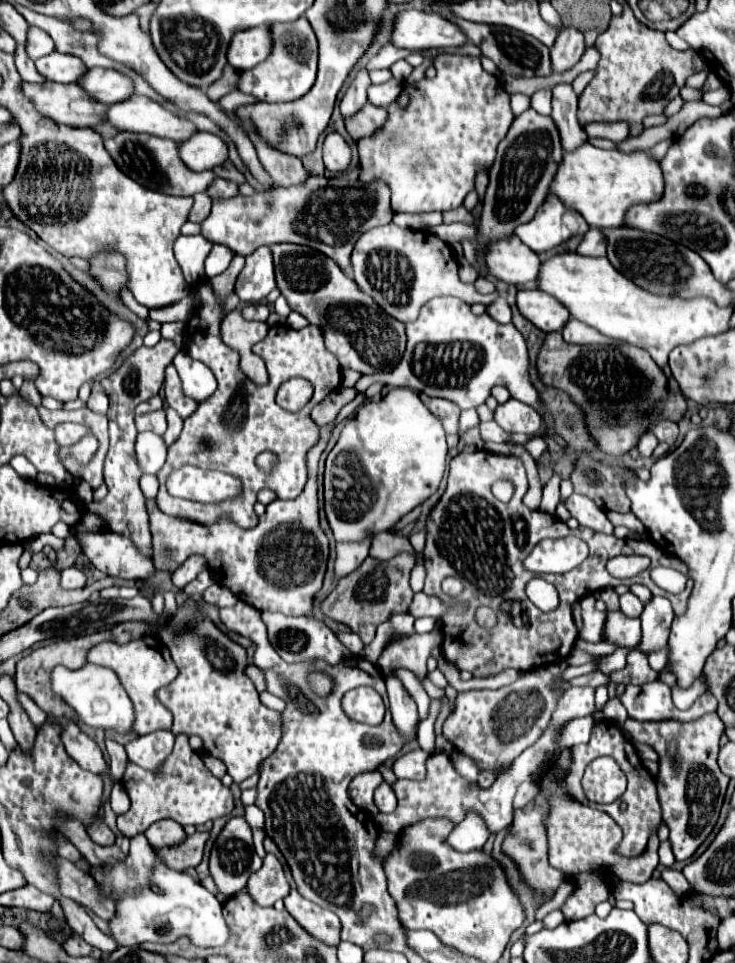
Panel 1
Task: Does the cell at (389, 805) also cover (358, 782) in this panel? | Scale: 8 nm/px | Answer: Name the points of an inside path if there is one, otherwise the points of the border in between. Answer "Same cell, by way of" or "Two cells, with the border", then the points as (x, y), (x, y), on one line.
Two cells, with the border (380, 813), (380, 810), (377, 808), (377, 806), (375, 806), (374, 803), (374, 793), (375, 790), (384, 781)

